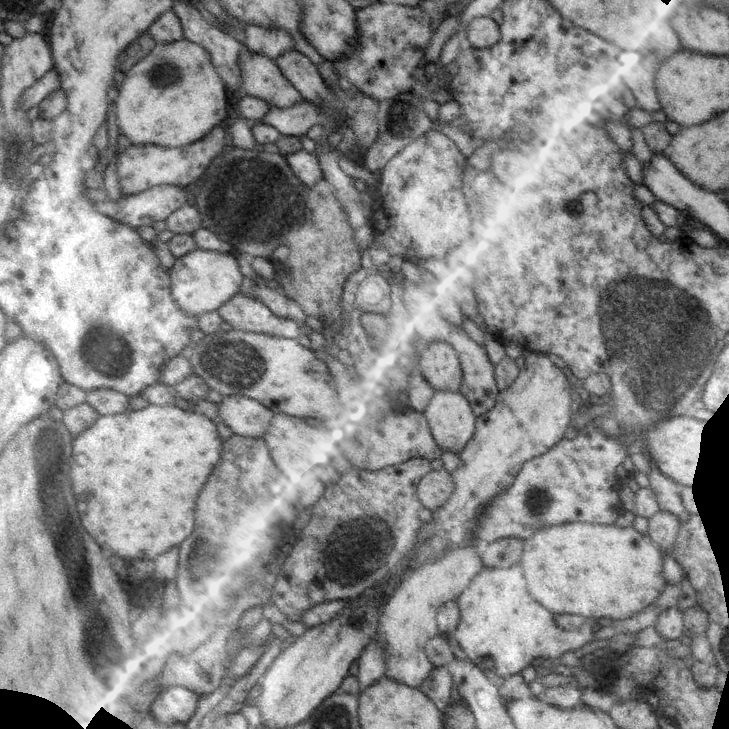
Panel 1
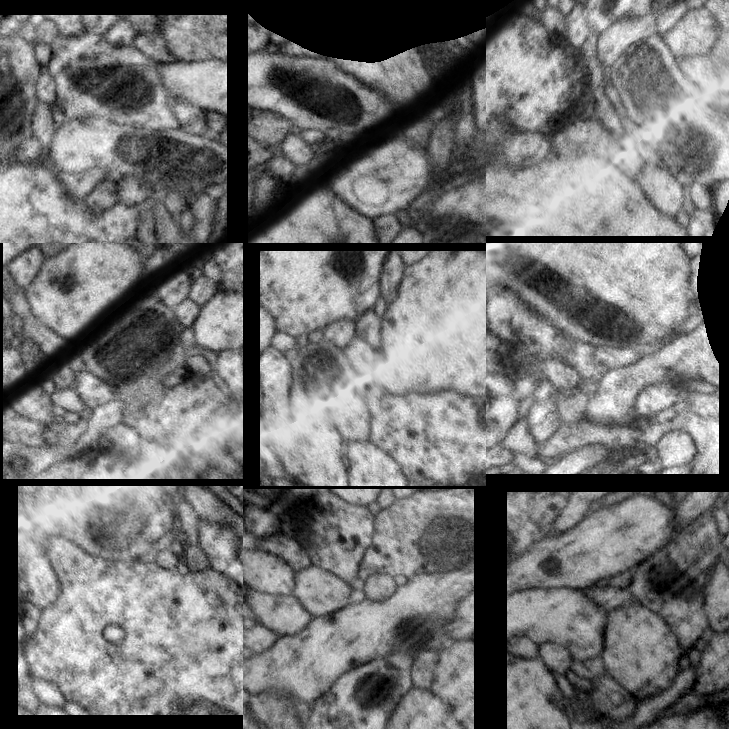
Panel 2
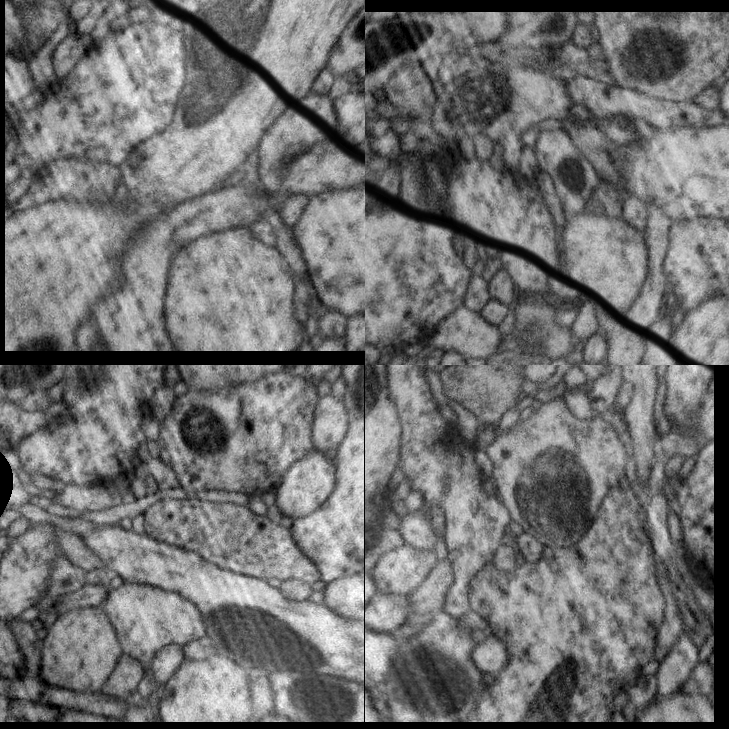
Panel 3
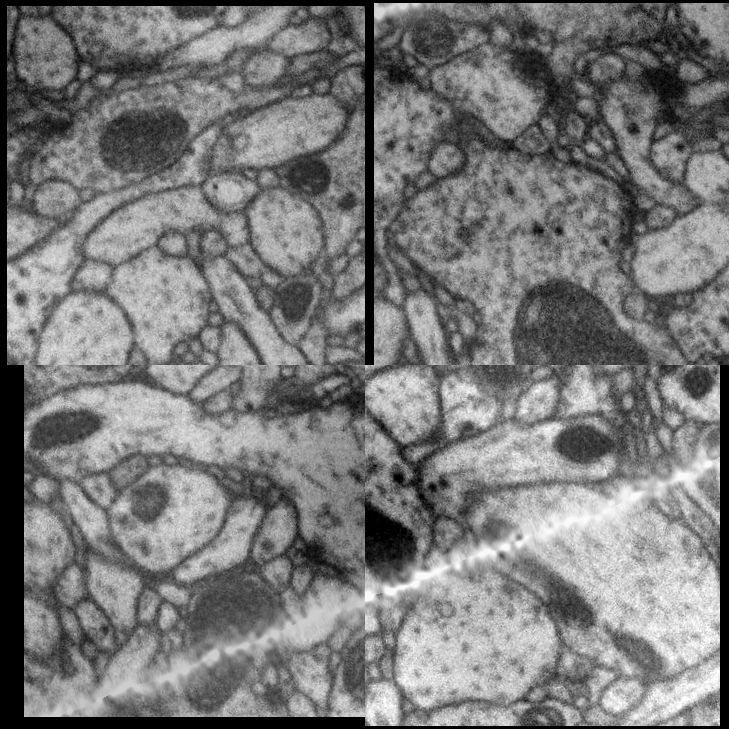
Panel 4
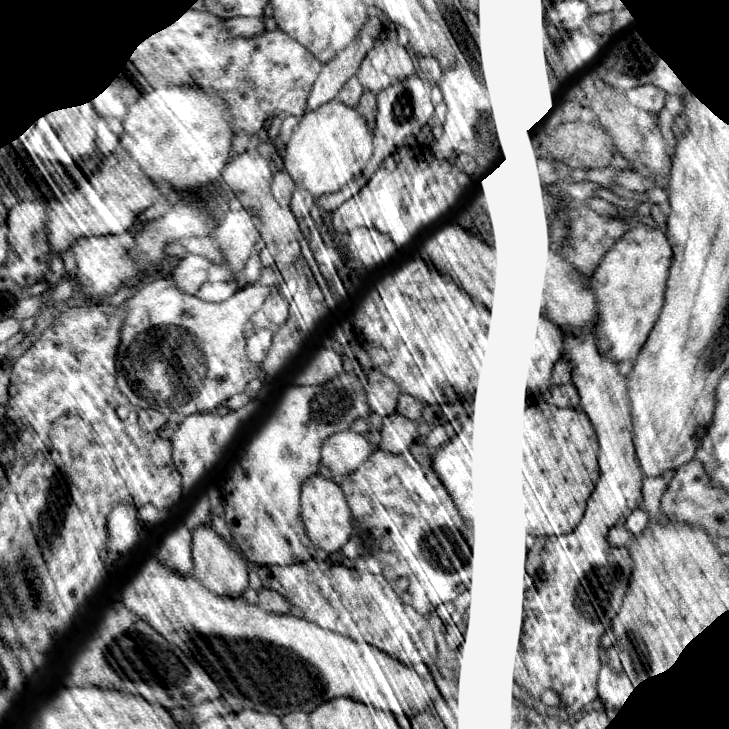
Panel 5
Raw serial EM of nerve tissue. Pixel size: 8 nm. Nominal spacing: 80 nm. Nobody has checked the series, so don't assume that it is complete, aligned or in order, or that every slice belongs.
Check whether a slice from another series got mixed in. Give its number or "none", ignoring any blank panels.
none

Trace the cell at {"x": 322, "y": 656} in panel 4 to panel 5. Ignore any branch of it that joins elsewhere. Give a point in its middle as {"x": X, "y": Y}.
{"x": 204, "y": 447}

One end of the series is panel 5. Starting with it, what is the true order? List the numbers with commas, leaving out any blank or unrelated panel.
5, 3, 2, 1, 4

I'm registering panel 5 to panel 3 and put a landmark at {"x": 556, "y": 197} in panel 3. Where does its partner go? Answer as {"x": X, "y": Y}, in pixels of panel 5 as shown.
{"x": 399, "y": 140}

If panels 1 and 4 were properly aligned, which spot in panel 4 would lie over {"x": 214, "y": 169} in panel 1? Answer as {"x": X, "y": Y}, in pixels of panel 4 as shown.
{"x": 217, "y": 583}

